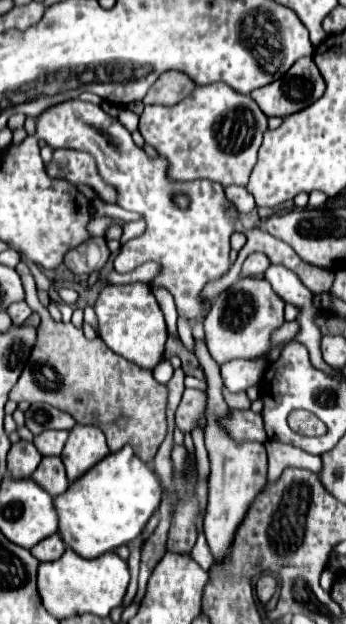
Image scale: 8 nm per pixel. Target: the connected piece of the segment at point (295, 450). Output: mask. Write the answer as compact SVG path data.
M267 441L267 455L269 455L269 473L267 473L267 481L275 483L281 473L287 467L303 467L303 469L311 469L313 473L321 473L321 457L311 455L299 447L293 445L285 445L279 441Z

